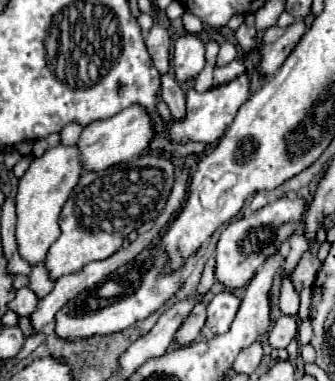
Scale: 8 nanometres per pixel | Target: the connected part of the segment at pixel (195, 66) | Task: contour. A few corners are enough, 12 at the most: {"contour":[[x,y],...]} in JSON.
{"contour":[[198,34],[174,42],[172,68],[178,82],[188,82],[206,66]]}

